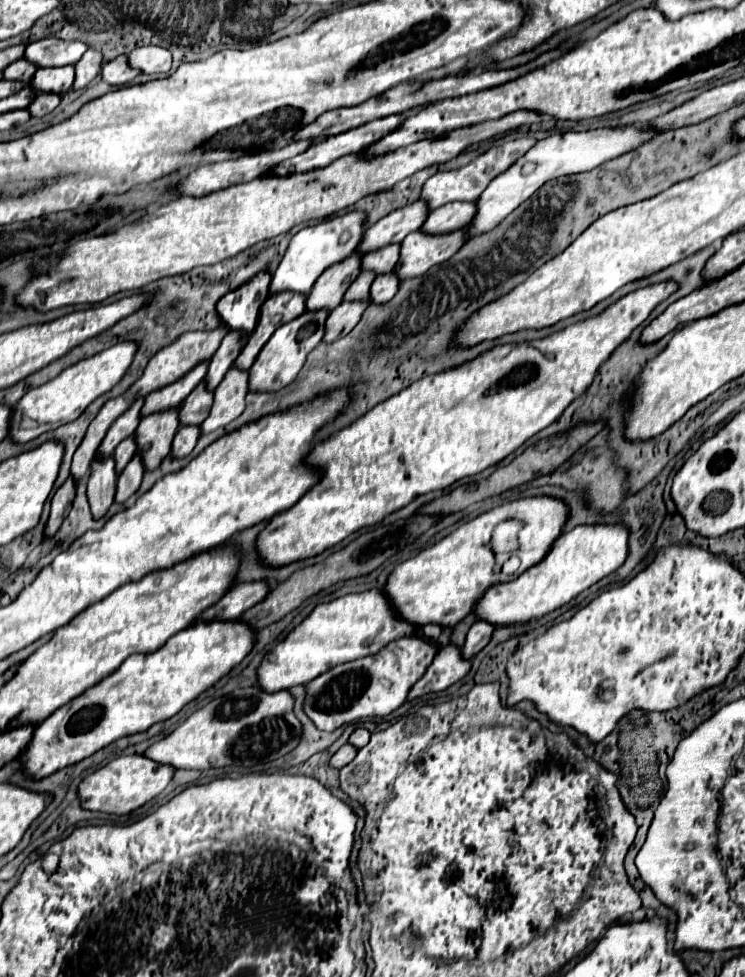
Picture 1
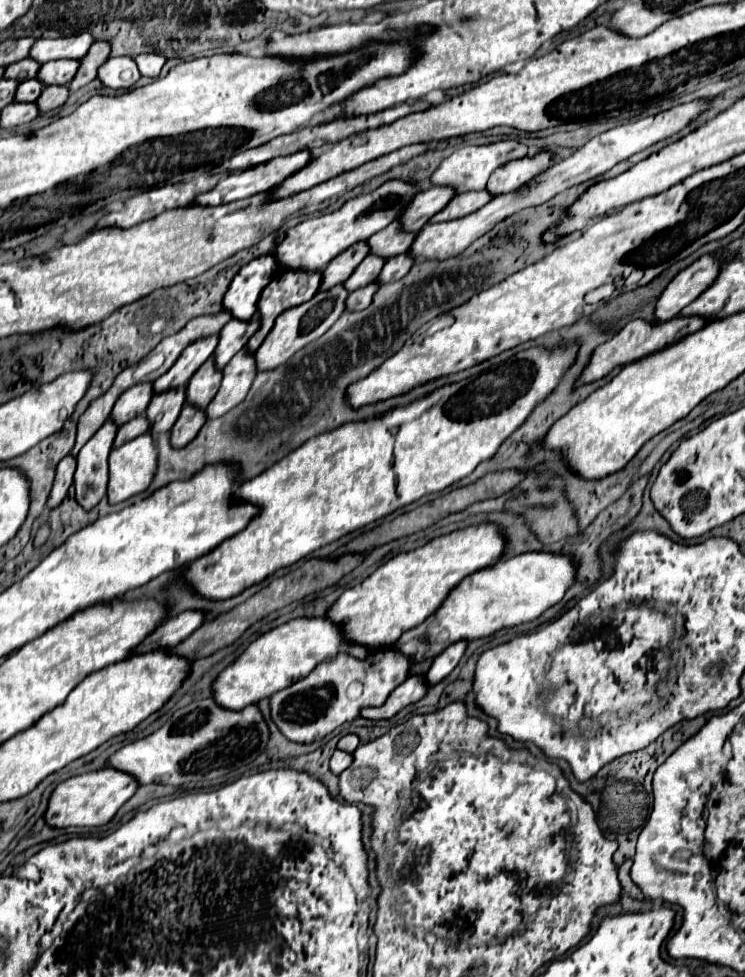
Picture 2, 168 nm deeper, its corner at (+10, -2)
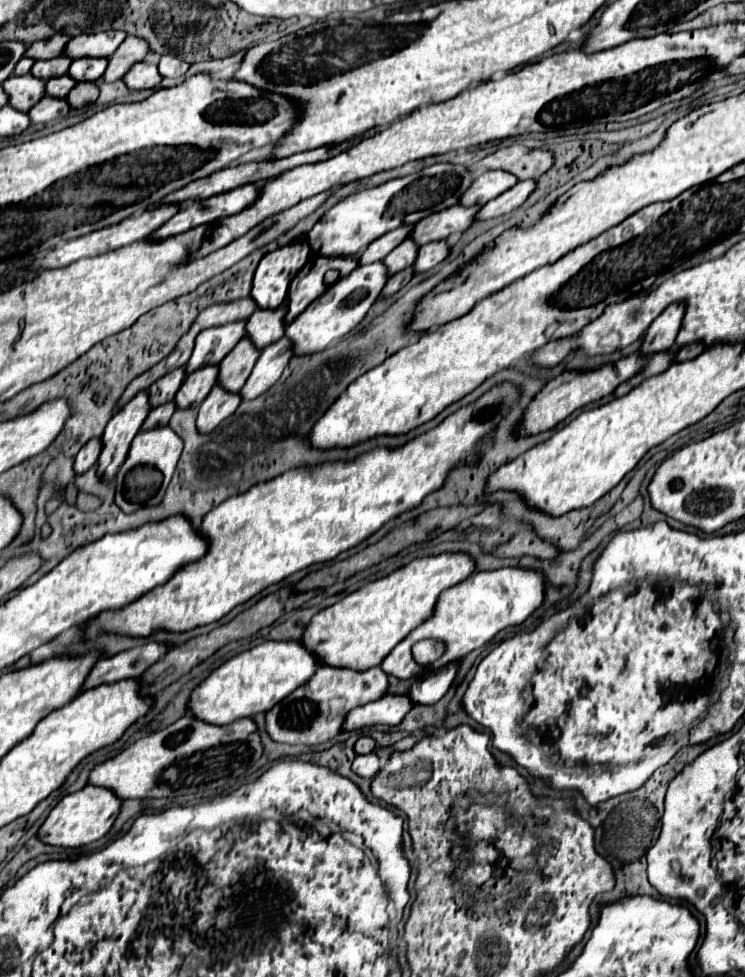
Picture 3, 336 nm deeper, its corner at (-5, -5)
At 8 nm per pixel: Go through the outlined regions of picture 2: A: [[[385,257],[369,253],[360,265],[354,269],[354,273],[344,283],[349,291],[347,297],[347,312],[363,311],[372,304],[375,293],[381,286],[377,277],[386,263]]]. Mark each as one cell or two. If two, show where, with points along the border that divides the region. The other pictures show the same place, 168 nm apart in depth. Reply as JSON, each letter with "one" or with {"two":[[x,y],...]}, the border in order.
{"A":{"two":[[376,280],[373,279],[349,292]]}}

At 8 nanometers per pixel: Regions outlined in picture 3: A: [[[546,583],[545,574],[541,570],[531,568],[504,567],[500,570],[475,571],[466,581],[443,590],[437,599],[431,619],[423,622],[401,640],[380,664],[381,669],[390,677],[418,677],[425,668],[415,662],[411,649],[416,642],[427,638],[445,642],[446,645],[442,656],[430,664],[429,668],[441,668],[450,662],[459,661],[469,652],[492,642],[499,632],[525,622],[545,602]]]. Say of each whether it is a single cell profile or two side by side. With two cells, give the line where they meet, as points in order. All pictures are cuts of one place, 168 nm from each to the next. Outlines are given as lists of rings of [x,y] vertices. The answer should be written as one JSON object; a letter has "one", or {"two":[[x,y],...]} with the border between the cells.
{"A":"one"}

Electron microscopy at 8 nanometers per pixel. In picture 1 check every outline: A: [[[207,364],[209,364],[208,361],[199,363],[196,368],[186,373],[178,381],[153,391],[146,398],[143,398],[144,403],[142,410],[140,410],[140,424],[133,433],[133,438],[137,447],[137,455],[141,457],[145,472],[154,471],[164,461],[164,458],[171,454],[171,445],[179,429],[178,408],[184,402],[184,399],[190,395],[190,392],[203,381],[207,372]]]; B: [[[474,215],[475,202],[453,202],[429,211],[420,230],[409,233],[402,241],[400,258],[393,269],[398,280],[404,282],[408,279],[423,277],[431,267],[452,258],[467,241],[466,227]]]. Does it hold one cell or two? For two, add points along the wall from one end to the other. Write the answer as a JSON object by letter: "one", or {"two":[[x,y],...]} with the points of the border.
{"A":{"two":[[177,408],[152,412],[141,418]]},"B":{"two":[[465,227],[448,234],[426,234],[420,230]]}}

